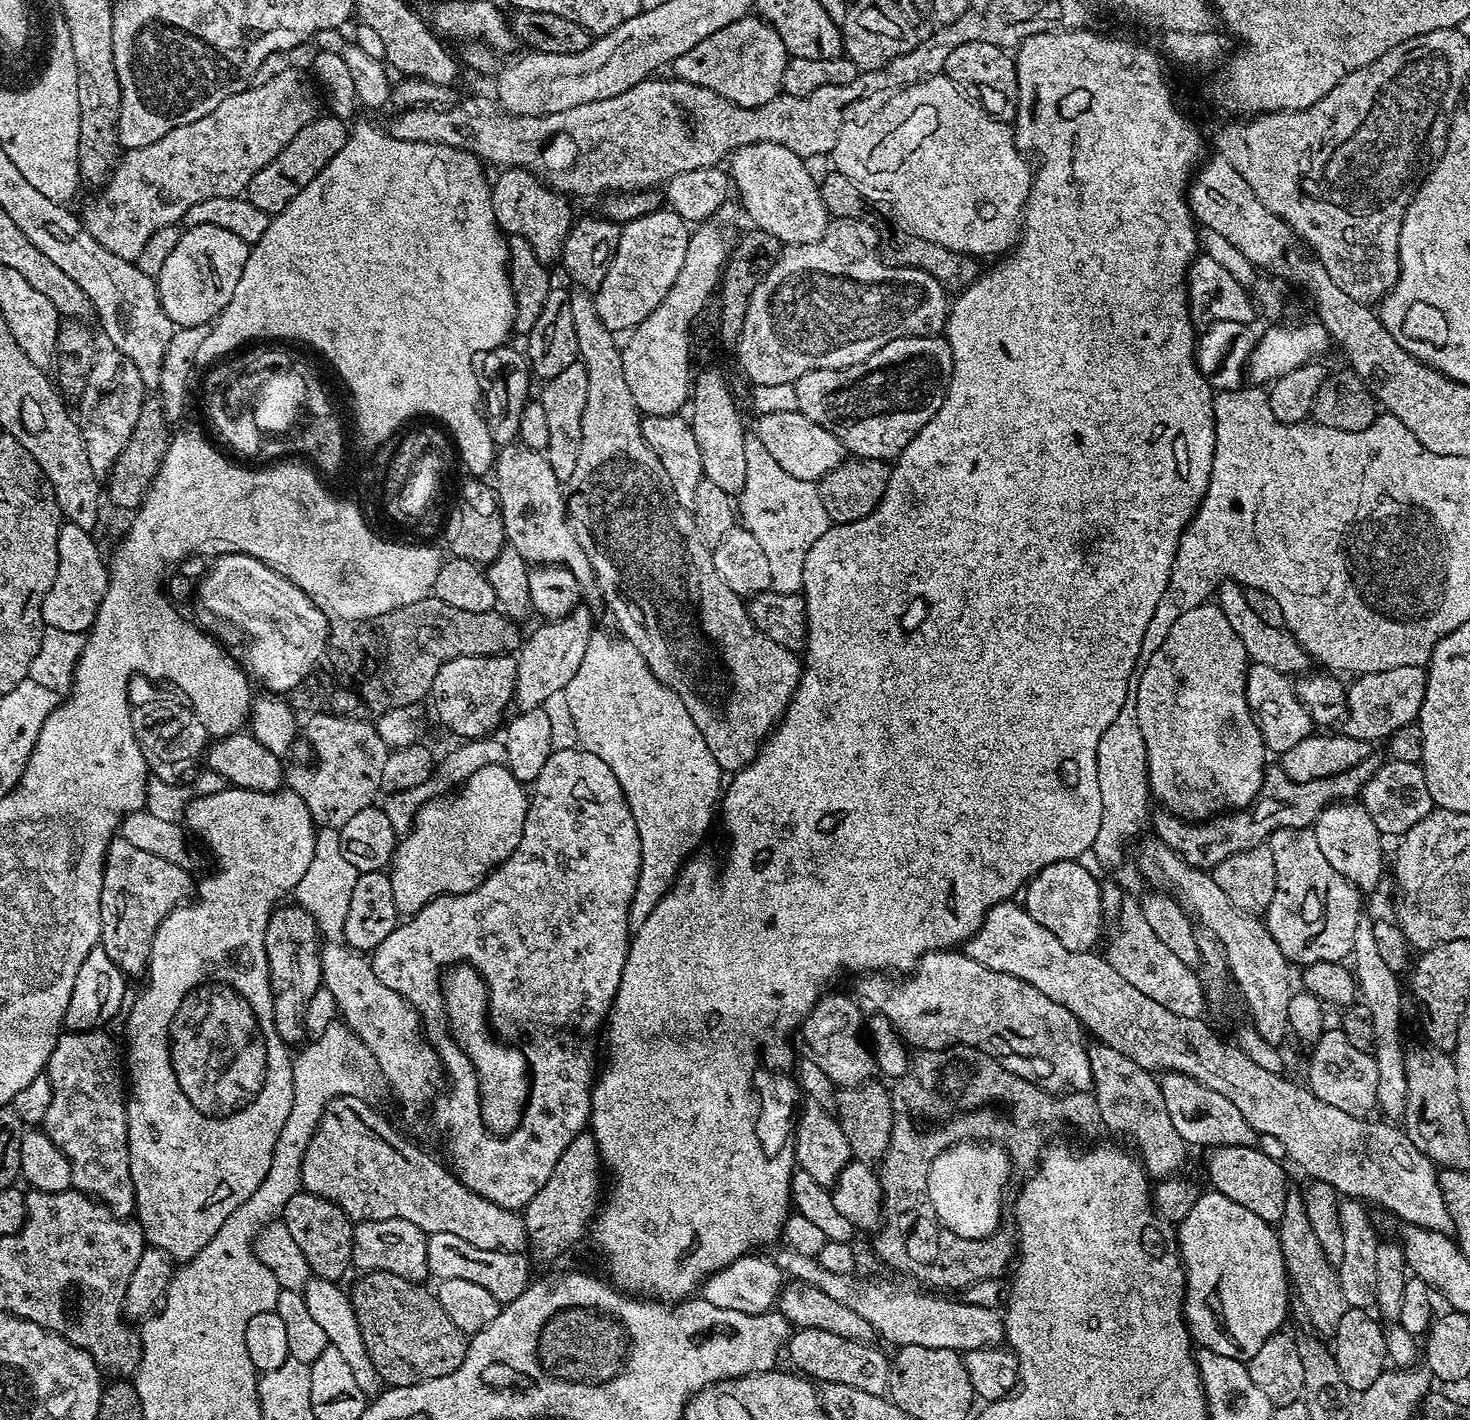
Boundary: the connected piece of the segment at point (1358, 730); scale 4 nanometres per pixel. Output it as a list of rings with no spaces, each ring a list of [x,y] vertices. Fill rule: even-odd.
[[[1394,666],[1394,670],[1359,673],[1353,679],[1356,681],[1353,682],[1352,688],[1350,684],[1350,734],[1359,740],[1377,742],[1376,740],[1384,740],[1387,736],[1394,735],[1399,728],[1404,728],[1407,724],[1415,725],[1422,710],[1422,698],[1426,698],[1427,677],[1427,671],[1421,666]]]

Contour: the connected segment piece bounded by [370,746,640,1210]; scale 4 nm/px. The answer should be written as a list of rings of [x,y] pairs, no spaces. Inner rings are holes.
[[[577,746],[574,748],[571,748],[570,750],[554,750],[550,753],[548,759],[546,760],[545,766],[543,766],[541,773],[538,774],[536,780],[533,780],[533,782],[530,784],[530,799],[528,802],[528,813],[526,814],[526,822],[524,823],[524,829],[522,830],[522,838],[518,842],[518,846],[514,850],[514,854],[510,854],[510,858],[506,858],[503,860],[499,866],[494,869],[490,875],[484,879],[483,882],[480,883],[480,885],[477,886],[474,890],[470,890],[466,894],[454,894],[453,896],[436,896],[434,897],[433,900],[430,901],[429,904],[426,906],[422,906],[422,910],[418,910],[415,912],[413,916],[407,917],[403,922],[397,923],[396,929],[388,935],[386,938],[386,942],[382,942],[380,945],[378,945],[377,948],[370,954],[370,959],[372,962],[372,969],[374,970],[374,974],[378,974],[378,978],[382,978],[382,982],[386,982],[386,986],[390,986],[390,990],[394,990],[398,994],[402,994],[402,998],[406,998],[406,1002],[410,1002],[413,1004],[413,1006],[416,1007],[416,1013],[420,1016],[420,1023],[423,1027],[424,1030],[424,1035],[427,1036],[429,1044],[432,1045],[433,1048],[435,1048],[437,1055],[440,1056],[440,1063],[442,1065],[443,1071],[446,1073],[446,1087],[435,1097],[435,1099],[432,1100],[430,1104],[430,1112],[432,1110],[432,1124],[434,1127],[437,1128],[438,1131],[440,1131],[440,1136],[442,1139],[444,1139],[444,1148],[446,1151],[448,1151],[448,1160],[447,1163],[450,1165],[451,1171],[455,1172],[456,1177],[459,1178],[466,1187],[470,1189],[471,1192],[474,1194],[482,1194],[482,1198],[490,1198],[490,1202],[494,1202],[498,1206],[502,1206],[503,1208],[510,1208],[513,1210],[523,1210],[530,1201],[534,1198],[534,1194],[538,1194],[538,1189],[537,1188],[532,1188],[532,1184],[512,1184],[512,1180],[508,1180],[508,1184],[500,1184],[500,1156],[504,1156],[504,1148],[500,1148],[500,1138],[497,1138],[495,1135],[493,1135],[491,1132],[489,1132],[488,1128],[486,1125],[483,1124],[483,1120],[480,1117],[480,1102],[478,1099],[477,1095],[477,1084],[476,1084],[476,1075],[472,1071],[472,1064],[469,1060],[469,1058],[466,1056],[466,1054],[463,1053],[463,1050],[459,1048],[458,1045],[456,1045],[455,1040],[452,1039],[452,1034],[447,1032],[444,1026],[444,1021],[443,1021],[443,1013],[441,1012],[441,1003],[444,1001],[443,998],[443,992],[441,990],[441,975],[442,971],[445,969],[445,966],[440,962],[440,948],[438,948],[438,944],[442,944],[442,942],[446,942],[446,940],[450,940],[450,944],[452,942],[478,942],[478,938],[476,938],[476,934],[474,934],[474,938],[470,936],[468,938],[468,934],[464,934],[464,936],[460,936],[458,932],[462,932],[462,928],[468,932],[468,916],[534,916],[534,928],[500,928],[500,926],[496,926],[496,932],[492,932],[492,928],[480,928],[480,940],[482,940],[482,960],[484,960],[484,964],[486,966],[494,966],[494,962],[492,960],[498,960],[498,972],[488,972],[488,976],[496,976],[498,980],[496,980],[496,986],[498,986],[497,990],[495,990],[495,993],[498,994],[499,992],[504,992],[505,995],[511,995],[513,996],[513,999],[517,999],[519,1001],[519,1004],[517,1005],[517,1015],[514,1018],[516,1022],[516,1028],[517,1030],[520,1030],[520,1034],[523,1038],[524,1041],[526,1042],[532,1042],[534,1044],[534,1056],[532,1054],[532,1063],[534,1064],[534,1077],[537,1078],[537,1080],[576,1080],[576,1088],[580,1088],[580,1112],[576,1112],[576,1120],[590,1120],[590,1101],[592,1098],[592,1085],[594,1083],[594,1072],[592,1076],[592,1064],[590,1062],[590,1058],[588,1055],[584,1054],[584,1042],[587,1038],[588,1035],[591,1034],[592,1031],[595,1030],[596,1027],[603,1025],[605,1023],[605,1020],[607,1019],[607,1016],[609,1013],[611,1013],[615,1002],[616,1002],[616,995],[618,994],[618,982],[622,978],[622,966],[626,966],[626,958],[628,957],[628,945],[630,943],[630,928],[628,932],[628,926],[630,927],[630,913],[632,911],[632,899],[634,898],[634,890],[638,886],[638,874],[640,873],[640,842],[639,842],[639,834],[638,834],[638,827],[635,825],[635,820],[634,820],[634,814],[630,810],[630,806],[626,802],[626,798],[622,794],[622,786],[618,782],[618,778],[614,778],[614,772],[610,770],[610,766],[606,766],[606,762],[602,762],[602,758],[598,758],[594,754],[590,754],[589,752],[584,751],[583,748]]]

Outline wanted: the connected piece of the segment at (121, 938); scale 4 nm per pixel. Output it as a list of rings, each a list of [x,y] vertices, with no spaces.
[[[121,838],[109,842],[108,853],[104,855],[99,947],[106,950],[110,962],[125,977],[143,977],[147,973],[150,946],[158,926],[193,895],[194,880],[192,884],[188,872],[187,867],[158,858]]]

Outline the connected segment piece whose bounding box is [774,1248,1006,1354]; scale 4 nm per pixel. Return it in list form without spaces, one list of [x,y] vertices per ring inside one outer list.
[[[789,1248],[782,1250],[779,1255],[775,1255],[774,1259],[787,1277],[804,1281],[826,1292],[833,1300],[843,1305],[851,1306],[856,1314],[864,1318],[874,1328],[875,1333],[880,1338],[882,1336],[884,1339],[889,1340],[892,1346],[899,1346],[901,1348],[905,1348],[906,1346],[934,1346],[935,1348],[949,1348],[963,1354],[970,1350],[978,1350],[979,1348],[999,1348],[1005,1343],[1005,1321],[996,1308],[967,1304],[963,1298],[947,1300],[949,1298],[947,1295],[931,1294],[926,1290],[915,1292],[912,1288],[895,1288],[892,1284],[872,1282],[870,1284],[857,1285],[852,1276],[835,1274],[823,1270],[821,1264],[813,1256],[798,1254],[797,1251]]]

